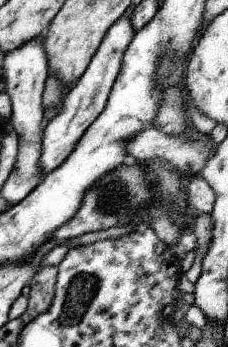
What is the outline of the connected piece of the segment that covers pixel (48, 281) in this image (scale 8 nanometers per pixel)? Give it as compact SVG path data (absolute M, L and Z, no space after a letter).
M57 266L40 267L36 275L29 281L30 294L28 295L28 308L20 316L23 325L32 322L42 312L48 312L52 300L54 300L57 280Z

